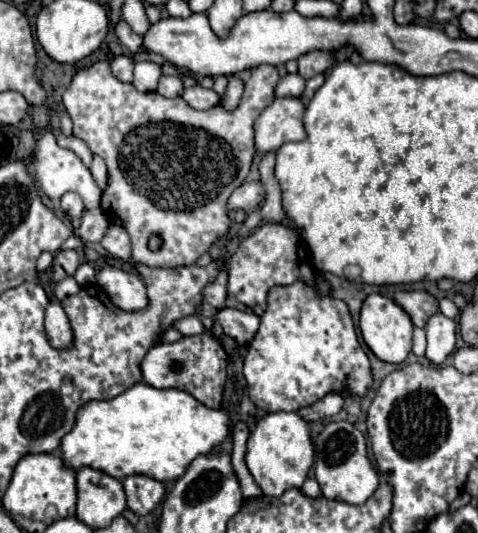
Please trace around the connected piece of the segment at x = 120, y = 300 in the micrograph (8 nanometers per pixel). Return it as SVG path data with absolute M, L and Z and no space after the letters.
M107 265L97 273L97 283L105 289L113 305L123 311L143 311L149 307L147 287L133 271Z

